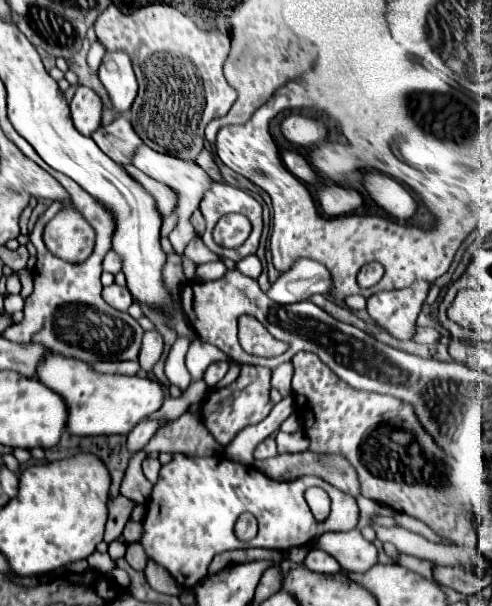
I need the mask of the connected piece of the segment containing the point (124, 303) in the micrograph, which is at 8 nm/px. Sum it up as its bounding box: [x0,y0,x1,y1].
[102,284,134,310]

